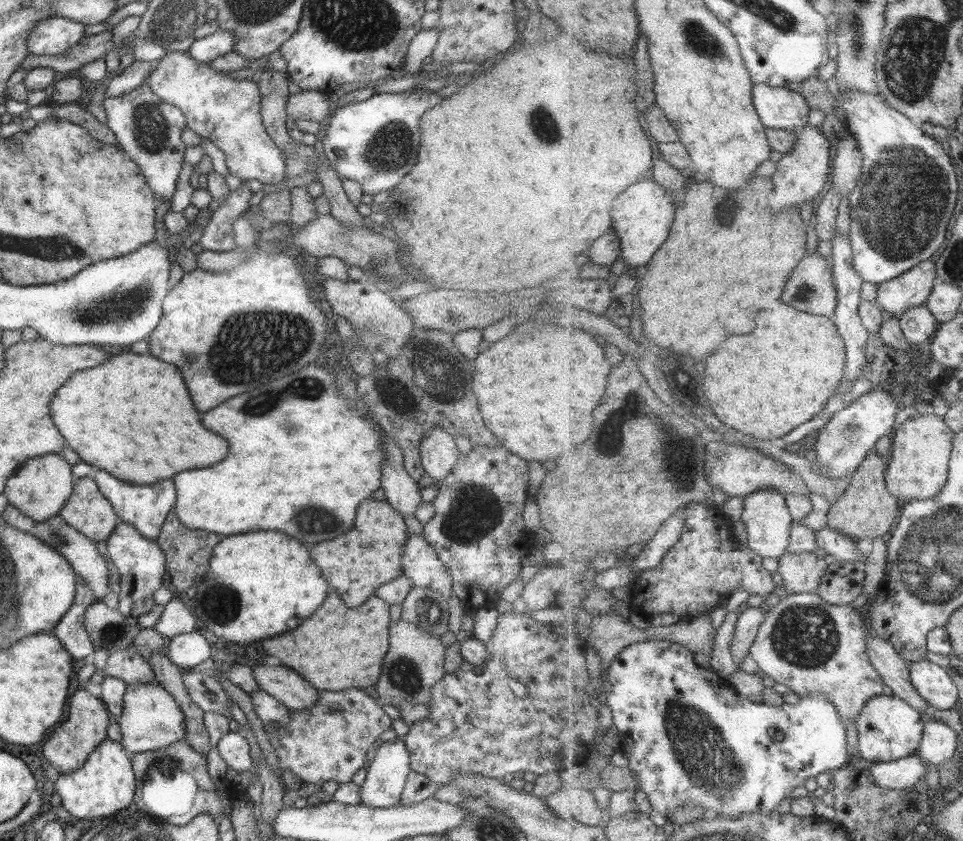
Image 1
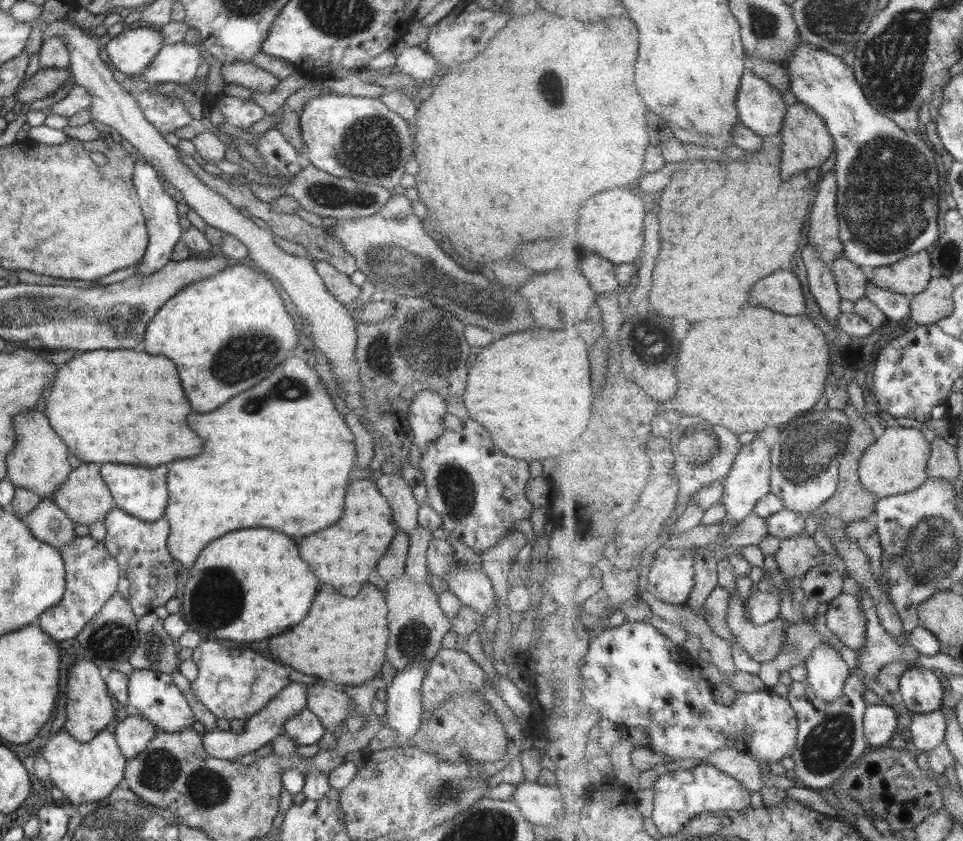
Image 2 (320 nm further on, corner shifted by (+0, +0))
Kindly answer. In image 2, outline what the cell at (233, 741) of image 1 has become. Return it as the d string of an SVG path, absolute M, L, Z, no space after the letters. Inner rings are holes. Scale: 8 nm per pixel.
M297 681L290 683L282 688L276 698L269 701L259 712L250 716L244 722L244 728L241 733L229 731L220 731L215 729L205 731L202 736L202 747L207 756L214 757L218 760L237 761L237 758L245 754L253 753L257 748L265 746L267 742L283 732L283 725L292 714L297 714L306 708L306 684Z

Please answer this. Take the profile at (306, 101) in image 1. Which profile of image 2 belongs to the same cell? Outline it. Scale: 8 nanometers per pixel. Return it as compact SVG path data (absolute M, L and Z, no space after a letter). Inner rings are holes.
M249 60L221 63L220 74L224 84L235 84L258 93L273 92L279 84L275 76Z

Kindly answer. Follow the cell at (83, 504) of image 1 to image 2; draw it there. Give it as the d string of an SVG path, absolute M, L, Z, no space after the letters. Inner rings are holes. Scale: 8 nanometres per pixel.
M83 463L71 469L49 497L73 523L88 526L97 520L102 522L115 506L99 468L99 464Z

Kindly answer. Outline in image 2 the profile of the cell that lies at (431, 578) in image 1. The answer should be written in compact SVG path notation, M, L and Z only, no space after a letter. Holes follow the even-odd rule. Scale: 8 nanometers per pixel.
M397 473L382 474L374 482L392 510L392 521L396 528L409 536L418 524L415 517L419 508L411 495L411 487Z

